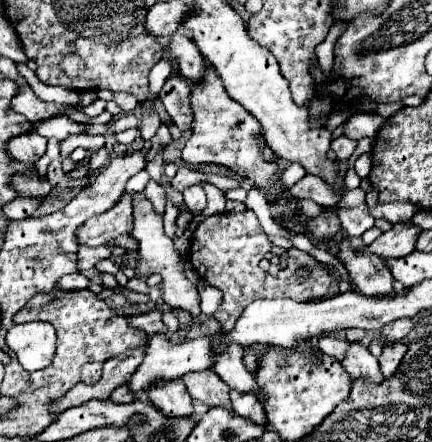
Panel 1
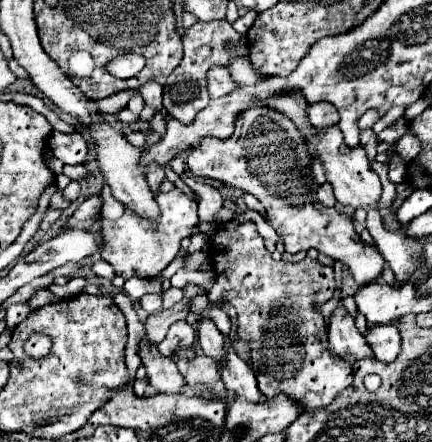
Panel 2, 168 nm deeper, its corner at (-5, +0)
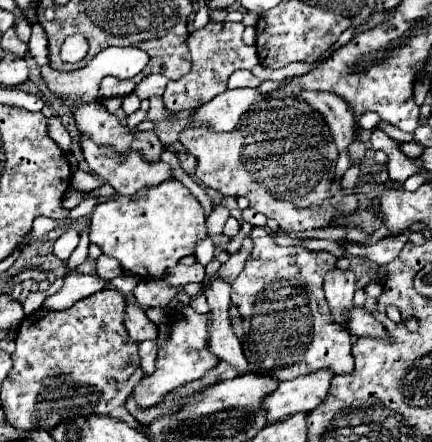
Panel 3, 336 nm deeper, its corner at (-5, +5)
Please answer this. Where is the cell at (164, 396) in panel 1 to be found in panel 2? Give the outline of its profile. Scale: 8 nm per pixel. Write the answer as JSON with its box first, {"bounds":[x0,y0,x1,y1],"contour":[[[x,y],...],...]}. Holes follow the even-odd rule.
{"bounds":[139,337,185,395],"contour":[[[145,337],[139,345],[139,357],[143,361],[143,367],[147,369],[147,379],[153,389],[167,395],[185,393],[185,379],[179,373],[177,365],[171,359],[163,357],[157,347],[149,347]]]}

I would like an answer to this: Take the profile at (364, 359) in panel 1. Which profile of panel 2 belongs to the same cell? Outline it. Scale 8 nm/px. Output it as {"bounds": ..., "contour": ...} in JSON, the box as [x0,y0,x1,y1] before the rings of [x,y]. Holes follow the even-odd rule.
{"bounds":[329,305,373,363],"contour":[[[339,305],[333,311],[331,325],[329,325],[329,349],[345,359],[347,363],[355,363],[359,359],[373,357],[371,345],[365,341],[365,337],[357,331],[353,317],[345,311],[343,305]]]}

